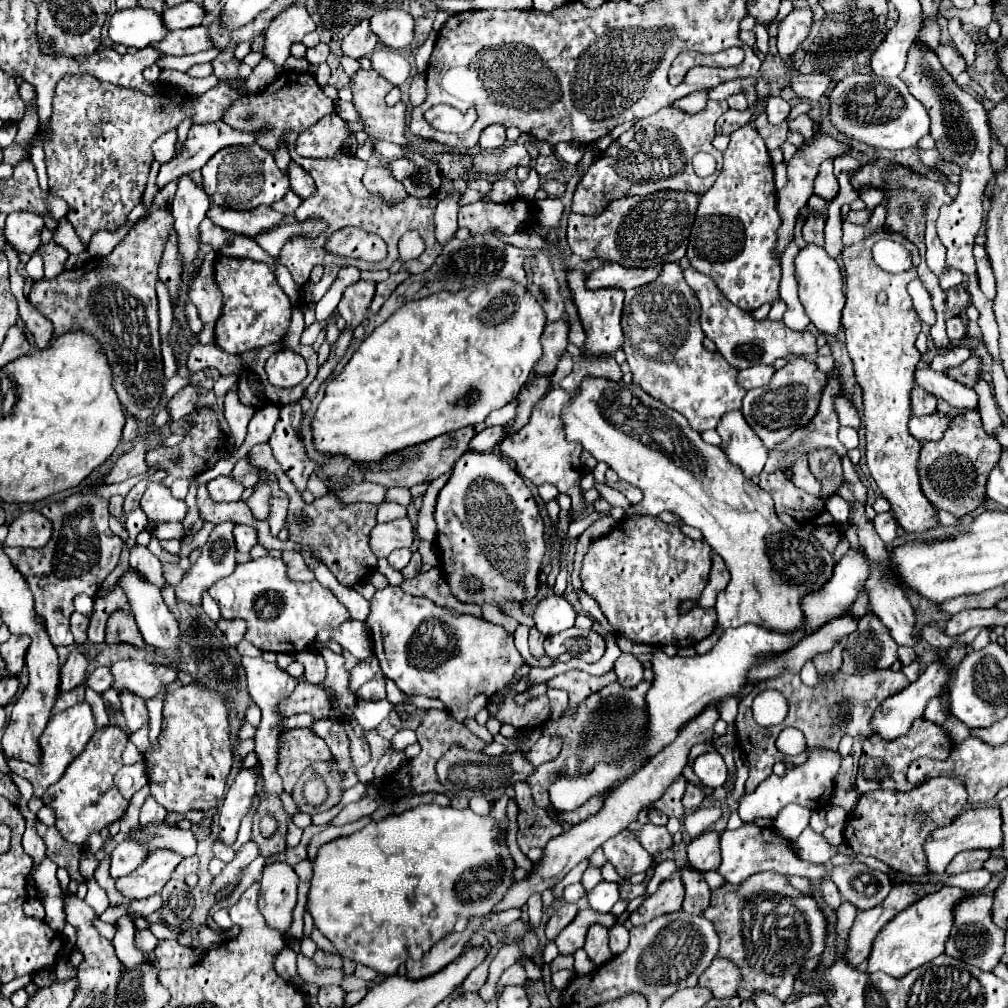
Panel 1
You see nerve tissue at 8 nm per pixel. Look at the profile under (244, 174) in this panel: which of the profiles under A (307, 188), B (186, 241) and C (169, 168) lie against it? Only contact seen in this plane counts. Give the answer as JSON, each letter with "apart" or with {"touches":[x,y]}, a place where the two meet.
{"A":{"touches":[289,180]},"B":{"touches":[207,194]},"C":{"touches":[225,147]}}

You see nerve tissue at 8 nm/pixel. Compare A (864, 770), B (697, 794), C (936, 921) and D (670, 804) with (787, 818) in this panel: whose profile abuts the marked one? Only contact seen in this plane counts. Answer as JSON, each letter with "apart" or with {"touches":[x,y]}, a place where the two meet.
{"A":"apart","B":"apart","C":"apart","D":"apart"}

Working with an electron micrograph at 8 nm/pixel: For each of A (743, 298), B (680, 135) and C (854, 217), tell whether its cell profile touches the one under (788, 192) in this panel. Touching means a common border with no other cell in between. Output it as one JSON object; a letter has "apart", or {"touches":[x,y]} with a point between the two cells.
{"A":{"touches":[777,228]},"B":"apart","C":"apart"}

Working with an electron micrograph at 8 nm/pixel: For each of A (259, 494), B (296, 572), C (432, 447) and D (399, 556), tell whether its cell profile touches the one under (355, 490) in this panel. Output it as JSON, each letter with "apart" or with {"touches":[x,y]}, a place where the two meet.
{"A":"apart","B":"apart","C":{"touches":[377,482]},"D":"apart"}

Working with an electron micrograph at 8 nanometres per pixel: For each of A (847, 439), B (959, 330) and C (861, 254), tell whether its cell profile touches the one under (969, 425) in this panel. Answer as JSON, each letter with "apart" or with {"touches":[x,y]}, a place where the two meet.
{"A":"apart","B":"apart","C":{"touches":[919,480]}}

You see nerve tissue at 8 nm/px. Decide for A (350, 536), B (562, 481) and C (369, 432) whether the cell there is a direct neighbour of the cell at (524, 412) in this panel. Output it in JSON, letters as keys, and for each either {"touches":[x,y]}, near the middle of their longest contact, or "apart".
{"A":"apart","B":{"touches":[530,415]},"C":{"touches":[523,384]}}

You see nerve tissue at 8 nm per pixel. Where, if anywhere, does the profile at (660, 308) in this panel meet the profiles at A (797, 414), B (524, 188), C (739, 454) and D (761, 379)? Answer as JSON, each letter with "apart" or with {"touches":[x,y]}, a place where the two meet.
{"A":{"touches":[743,400]},"B":"apart","C":{"touches":[724,413]},"D":{"touches":[739,384]}}

